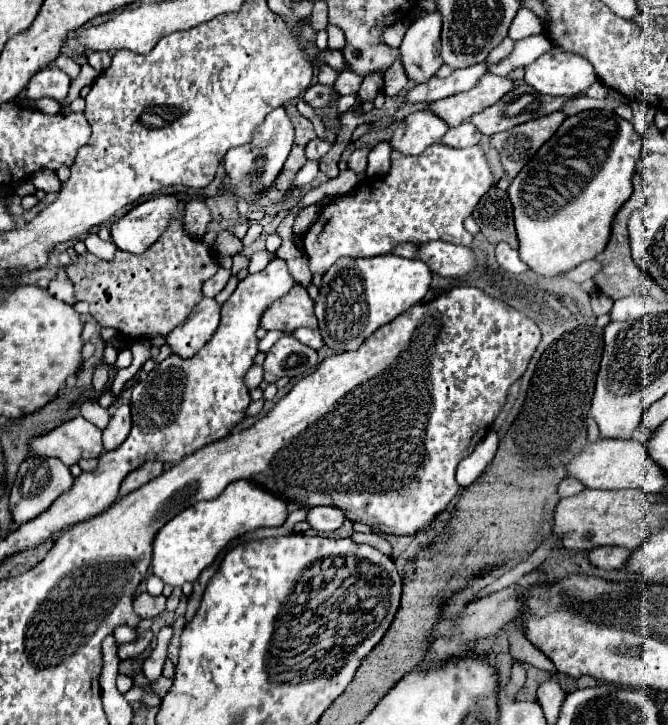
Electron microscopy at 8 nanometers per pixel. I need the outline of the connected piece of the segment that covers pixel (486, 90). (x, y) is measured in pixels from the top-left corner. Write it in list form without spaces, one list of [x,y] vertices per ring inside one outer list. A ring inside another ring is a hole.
[[[489,72],[489,76],[485,76],[485,80],[477,84],[477,88],[437,100],[429,104],[429,108],[433,108],[433,112],[437,112],[437,116],[441,116],[449,126],[457,126],[463,120],[471,118],[473,114],[483,112],[485,108],[497,104],[497,100],[501,100],[513,88],[515,88],[513,80]]]

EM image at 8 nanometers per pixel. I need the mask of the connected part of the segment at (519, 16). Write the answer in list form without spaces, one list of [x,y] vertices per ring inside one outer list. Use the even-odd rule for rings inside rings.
[[[519,8],[519,12],[515,14],[513,18],[513,24],[511,24],[511,30],[509,30],[509,38],[513,40],[523,40],[527,36],[533,36],[533,34],[539,34],[543,32],[541,28],[541,20],[527,8]]]

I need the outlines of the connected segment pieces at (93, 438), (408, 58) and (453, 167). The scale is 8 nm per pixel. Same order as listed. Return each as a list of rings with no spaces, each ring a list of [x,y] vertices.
[[[77,416],[73,420],[63,422],[59,428],[51,430],[49,434],[31,440],[31,452],[37,456],[57,456],[67,466],[77,464],[79,458],[99,458],[103,454],[101,430],[95,424],[91,424],[89,420],[85,420],[83,416]]]
[[[427,12],[425,16],[417,18],[409,26],[399,46],[401,60],[405,64],[405,72],[417,84],[429,80],[443,64],[443,60],[439,58],[441,26],[443,26],[441,14]]]
[[[435,142],[429,148],[425,148],[419,156],[405,156],[399,150],[391,152],[391,170],[377,178],[365,180],[365,184],[359,184],[351,194],[333,198],[329,204],[325,204],[319,212],[317,222],[303,234],[303,252],[307,254],[307,264],[311,274],[323,276],[341,256],[347,258],[369,258],[391,252],[395,246],[403,242],[415,242],[425,244],[431,240],[443,240],[451,244],[471,246],[473,236],[463,228],[463,220],[473,214],[477,202],[483,194],[489,192],[497,184],[487,154],[479,144],[469,148],[451,148],[443,142]]]

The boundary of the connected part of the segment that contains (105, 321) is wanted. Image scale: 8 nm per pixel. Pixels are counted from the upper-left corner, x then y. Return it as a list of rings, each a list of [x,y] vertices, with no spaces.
[[[173,224],[157,240],[151,248],[147,248],[143,254],[129,254],[129,252],[117,252],[113,260],[101,260],[89,252],[77,256],[77,260],[69,262],[65,272],[69,280],[75,286],[77,300],[85,300],[91,304],[91,314],[101,326],[117,328],[119,332],[127,336],[167,336],[173,328],[177,328],[193,310],[197,300],[203,298],[201,286],[207,278],[211,278],[219,264],[215,256],[211,256],[211,248],[203,246],[201,240],[189,238],[183,230],[183,224]]]

